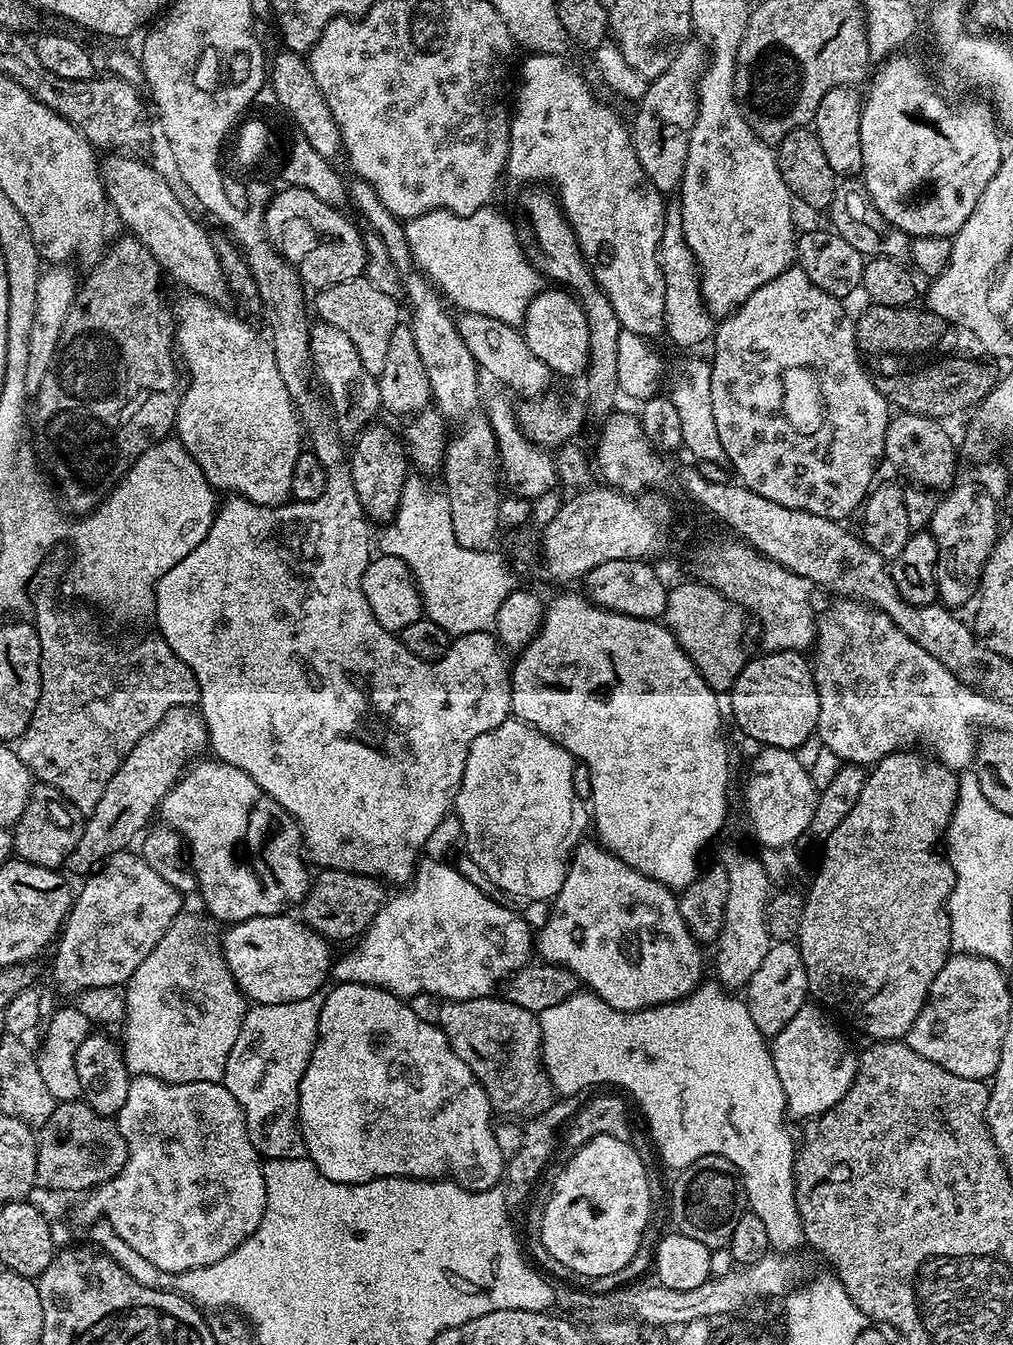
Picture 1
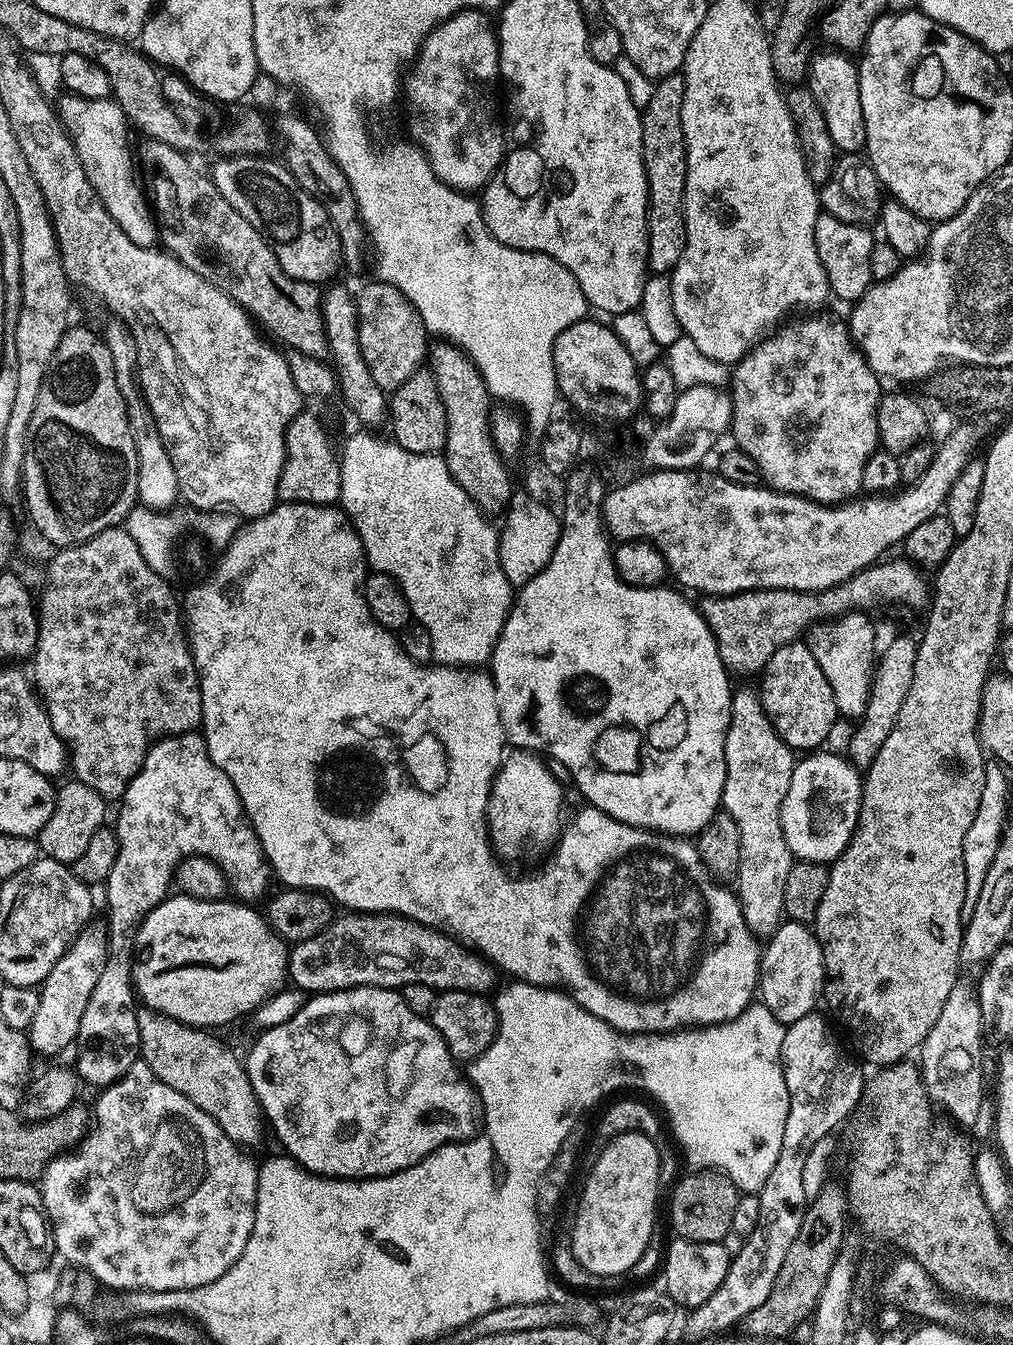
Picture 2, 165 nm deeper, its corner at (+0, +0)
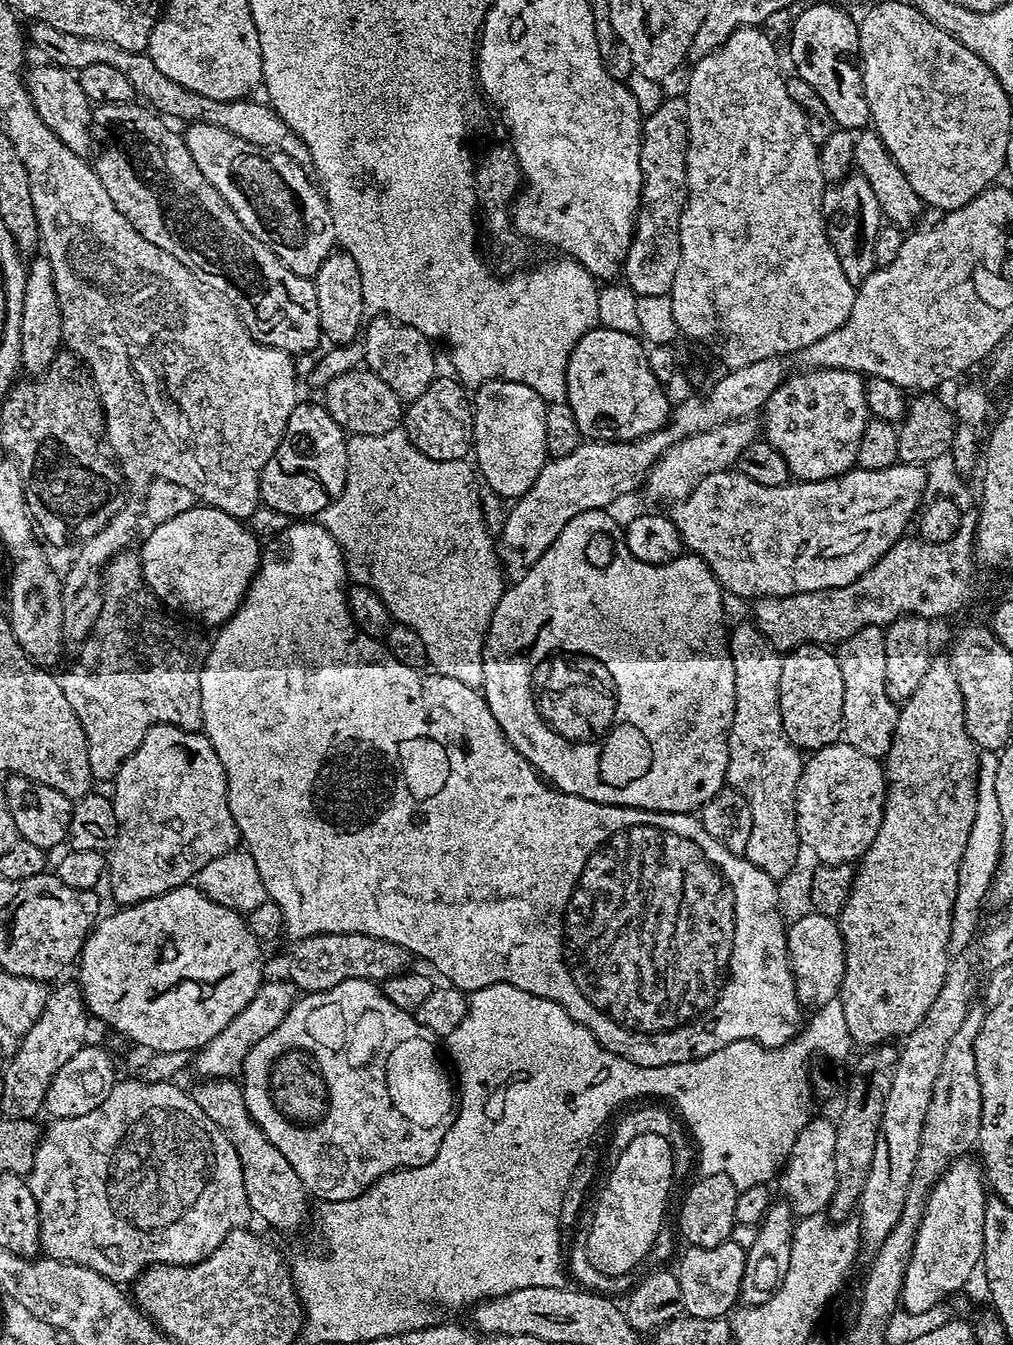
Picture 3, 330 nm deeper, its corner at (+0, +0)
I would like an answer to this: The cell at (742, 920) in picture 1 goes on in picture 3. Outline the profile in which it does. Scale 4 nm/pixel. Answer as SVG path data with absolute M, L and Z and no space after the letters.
M752 622L740 624L736 629L734 627L731 629L728 638L728 649L734 662L734 722L730 726L730 734L728 735L728 778L726 784L727 787L738 790L742 794L742 798L746 798L746 802L750 802L750 819L754 821L754 826L750 826L750 842L746 842L746 850L743 854L744 859L748 860L754 866L758 866L758 870L762 870L768 876L772 877L773 880L779 882L784 876L790 873L801 844L798 826L796 825L796 791L798 790L798 782L800 781L800 771L804 768L801 749L797 748L795 744L791 744L784 737L784 727L782 726L780 683L782 682L782 662L784 661L784 656L780 649L773 646L764 637L762 630L757 628L755 623Z

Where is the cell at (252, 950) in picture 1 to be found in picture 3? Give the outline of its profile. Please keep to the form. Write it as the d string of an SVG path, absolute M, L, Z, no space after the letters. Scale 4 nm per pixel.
M195 886L175 888L161 896L155 896L137 904L129 904L116 911L120 912L114 913L113 916L106 917L107 915L105 915L97 923L92 933L89 934L84 948L80 951L78 957L78 969L80 968L78 987L84 995L85 1008L95 1019L97 1016L102 1023L113 1024L116 1027L113 1029L119 1035L127 1038L131 1043L133 1040L134 1043L148 1048L149 1053L170 1051L195 1053L197 1050L205 1048L211 1040L218 1038L218 1034L222 1034L222 1030L226 1030L226 1026L230 1026L230 1022L234 1022L234 1018L238 1014L242 1014L242 1010L246 1010L250 998L254 998L254 994L259 990L262 981L265 979L264 960L260 957L262 942L250 930L247 919L241 913L230 910L226 906L218 906L218 902L210 902L210 898L202 895L200 889Z

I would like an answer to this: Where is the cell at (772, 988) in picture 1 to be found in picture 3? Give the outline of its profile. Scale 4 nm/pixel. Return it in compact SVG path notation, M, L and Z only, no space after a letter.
M812 911L804 918L799 918L793 924L787 925L786 931L788 933L788 960L792 963L792 977L801 1009L815 1010L826 1006L826 1002L839 997L844 977L844 939L840 933L839 923L833 917Z

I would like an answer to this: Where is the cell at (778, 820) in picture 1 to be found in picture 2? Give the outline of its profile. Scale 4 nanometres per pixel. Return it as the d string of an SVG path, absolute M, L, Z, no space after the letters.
M813 751L805 755L808 756L805 760L795 761L790 778L790 790L786 790L786 798L782 798L780 803L780 818L782 834L786 838L786 846L790 846L793 857L797 861L828 866L840 857L852 837L852 831L856 828L862 798L862 776L843 755L835 756L832 752L824 751Z

